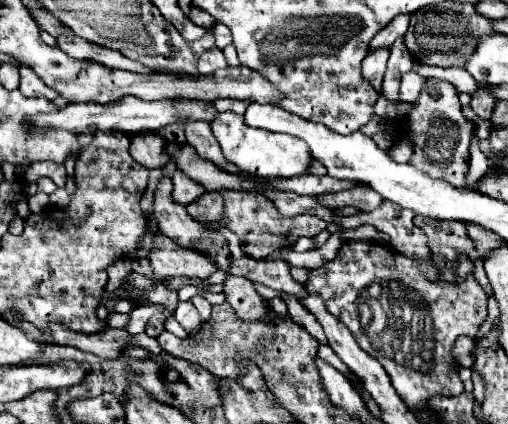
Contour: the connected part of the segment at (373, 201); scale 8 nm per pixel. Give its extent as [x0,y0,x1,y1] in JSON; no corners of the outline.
[317,184,383,212]

